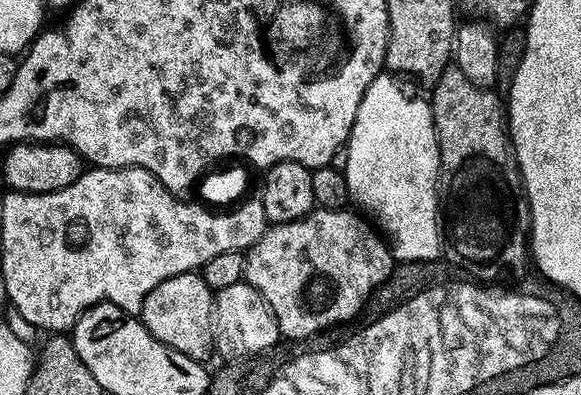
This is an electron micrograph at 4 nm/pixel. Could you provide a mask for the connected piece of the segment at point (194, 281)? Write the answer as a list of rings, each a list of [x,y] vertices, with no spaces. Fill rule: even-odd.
[[[187,271],[162,281],[162,285],[154,285],[146,301],[142,301],[138,318],[162,345],[178,349],[178,353],[186,353],[191,359],[208,361],[214,355],[215,303],[214,293],[210,285],[206,285],[203,274]]]

